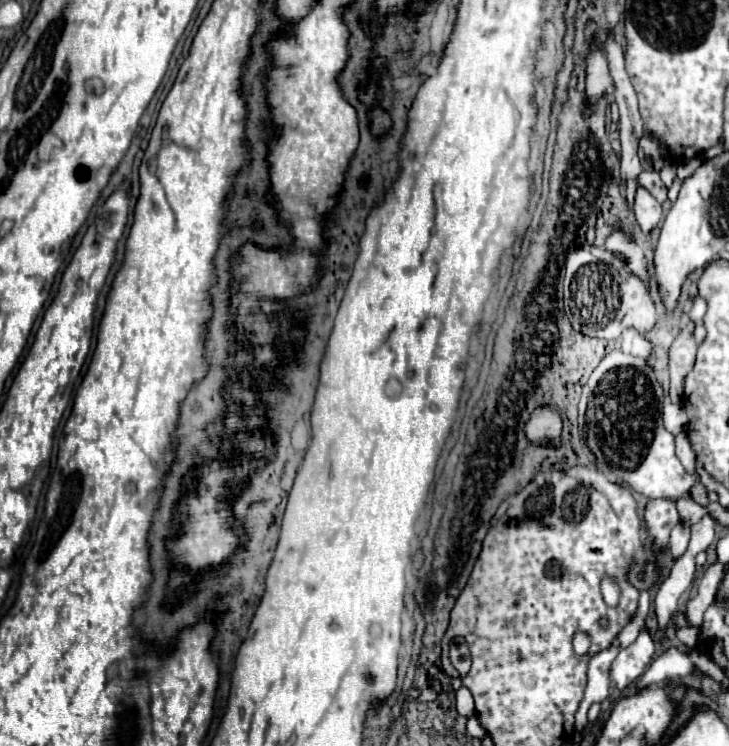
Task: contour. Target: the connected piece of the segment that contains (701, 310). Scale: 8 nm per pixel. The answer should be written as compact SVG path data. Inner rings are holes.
M695 296L695 298L693 298L693 306L691 306L689 314L687 314L689 320L691 320L691 322L699 322L699 320L703 318L703 314L705 314L705 308L707 308L705 300L699 298L699 296Z

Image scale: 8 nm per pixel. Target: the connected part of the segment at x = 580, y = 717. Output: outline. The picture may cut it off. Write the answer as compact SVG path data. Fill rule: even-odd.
M611 646L609 650L603 650L595 656L591 656L589 660L589 670L587 670L587 688L585 688L585 696L583 702L575 714L575 728L583 730L587 724L587 710L593 702L603 702L609 698L609 690L611 690L611 662L617 656L619 648Z

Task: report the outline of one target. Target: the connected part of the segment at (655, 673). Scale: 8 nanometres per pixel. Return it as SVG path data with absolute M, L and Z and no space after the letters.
M669 648L661 658L657 658L647 672L639 678L637 682L637 690L643 690L645 686L657 686L663 684L669 678L689 678L689 674L697 674L697 670L693 668L689 656L681 654L675 648Z

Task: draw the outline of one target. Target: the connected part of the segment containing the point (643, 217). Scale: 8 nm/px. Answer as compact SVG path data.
M637 186L635 192L637 192L635 204L633 204L635 218L643 232L651 232L661 220L661 204L643 186Z

